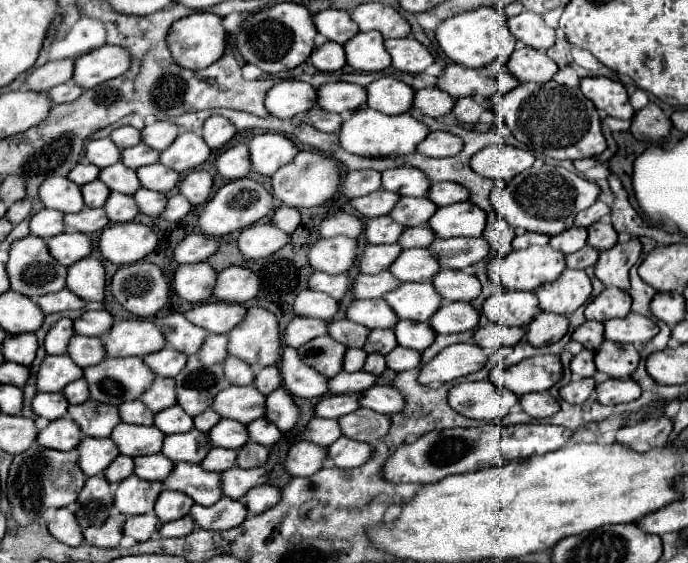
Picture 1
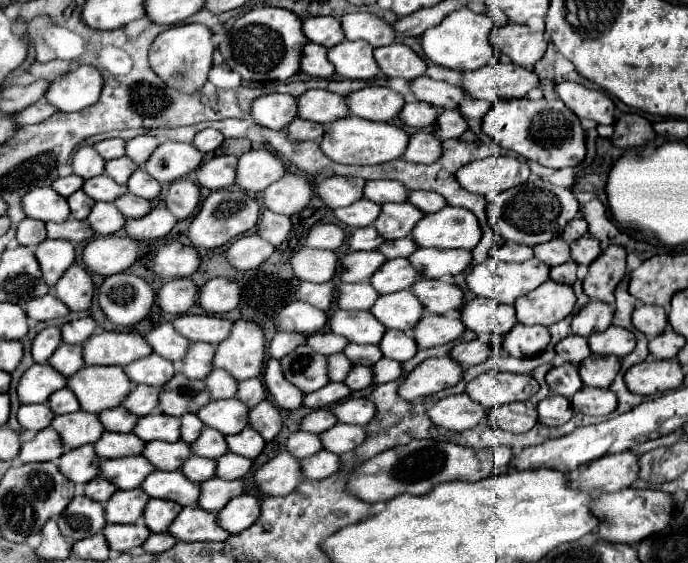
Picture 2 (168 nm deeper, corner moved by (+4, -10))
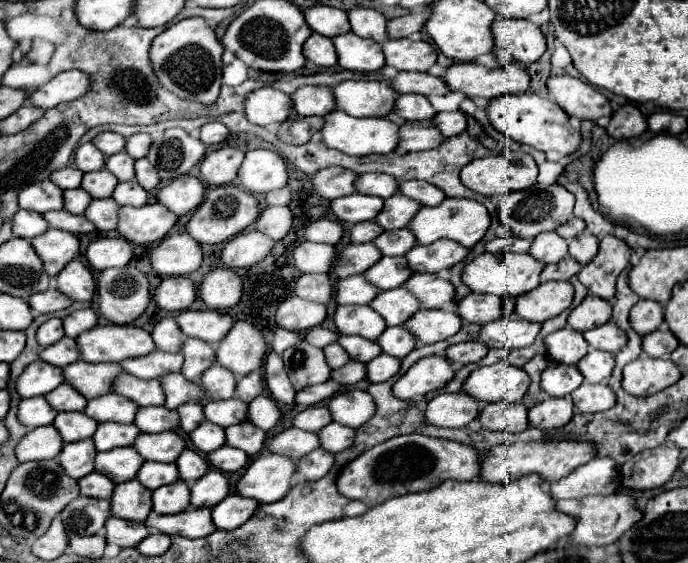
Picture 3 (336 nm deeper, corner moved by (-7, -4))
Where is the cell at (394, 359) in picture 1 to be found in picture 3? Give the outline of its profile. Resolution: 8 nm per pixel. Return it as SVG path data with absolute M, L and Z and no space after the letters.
M382 353L372 363L368 363L368 381L382 383L382 381L388 381L390 377L394 377L398 371L400 371L400 359Z

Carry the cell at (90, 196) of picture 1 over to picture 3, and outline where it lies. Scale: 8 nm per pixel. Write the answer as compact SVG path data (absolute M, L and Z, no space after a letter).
M82 187L80 189L72 189L72 191L64 191L64 207L70 213L84 215L84 211L88 209L90 203L92 203L92 195L88 195Z

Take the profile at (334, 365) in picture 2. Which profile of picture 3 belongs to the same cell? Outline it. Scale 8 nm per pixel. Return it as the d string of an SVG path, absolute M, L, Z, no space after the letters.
M328 345L324 347L324 355L326 355L326 361L332 369L340 369L340 365L346 365L350 361L348 353L344 351L342 345Z

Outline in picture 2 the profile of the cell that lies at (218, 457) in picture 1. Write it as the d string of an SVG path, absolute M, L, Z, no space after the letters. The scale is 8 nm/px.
M191 455L191 457L181 465L179 471L181 471L189 481L193 481L193 483L203 483L205 479L209 479L209 477L205 477L205 475L213 475L213 473L215 473L215 461L213 461L213 459L199 457L199 455Z

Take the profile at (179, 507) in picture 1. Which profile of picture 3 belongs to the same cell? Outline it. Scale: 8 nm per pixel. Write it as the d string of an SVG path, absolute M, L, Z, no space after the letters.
M184 481L164 485L164 487L158 487L154 491L152 501L154 501L154 511L158 515L180 513L180 511L190 507L190 489L188 489L188 485Z

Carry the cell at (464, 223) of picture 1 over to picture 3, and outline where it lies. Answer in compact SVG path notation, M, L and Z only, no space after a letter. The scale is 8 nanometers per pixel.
M444 199L442 205L438 207L422 207L420 213L414 217L410 231L416 235L418 241L424 241L424 245L434 243L436 239L452 239L472 249L486 235L488 227L490 227L490 215L482 203L474 199Z

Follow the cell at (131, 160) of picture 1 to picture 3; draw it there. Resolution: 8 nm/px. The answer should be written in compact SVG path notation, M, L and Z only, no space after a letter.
M126 151L110 155L106 159L106 169L112 171L120 181L134 181L134 177L136 177L136 173L134 173L134 159Z

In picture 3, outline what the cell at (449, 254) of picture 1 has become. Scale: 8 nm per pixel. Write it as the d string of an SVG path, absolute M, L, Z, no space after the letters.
M450 239L434 241L432 245L416 245L408 251L406 259L412 271L416 273L438 273L440 269L450 269L456 263L464 261L468 255L468 249L464 249L460 243Z

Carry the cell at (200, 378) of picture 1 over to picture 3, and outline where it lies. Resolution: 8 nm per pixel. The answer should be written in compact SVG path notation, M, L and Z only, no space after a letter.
M170 373L168 377L160 377L166 393L166 407L168 409L178 409L184 403L190 401L200 401L204 397L204 389L198 383L188 381L182 373Z

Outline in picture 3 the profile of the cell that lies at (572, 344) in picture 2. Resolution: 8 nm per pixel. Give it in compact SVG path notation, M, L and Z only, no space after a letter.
M560 329L544 339L548 357L558 363L576 365L588 353L588 341L576 329Z

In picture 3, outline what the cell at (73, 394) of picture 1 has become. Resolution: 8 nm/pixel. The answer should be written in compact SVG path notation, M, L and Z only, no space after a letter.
M68 383L48 393L46 401L50 401L56 411L84 411L84 405L88 405L88 401L80 393L76 393L76 389L72 389L72 385Z

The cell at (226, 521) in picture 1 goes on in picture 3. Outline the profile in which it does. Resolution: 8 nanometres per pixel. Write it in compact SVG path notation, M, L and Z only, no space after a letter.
M186 509L176 515L160 515L156 519L148 519L146 525L152 531L166 533L170 537L182 535L188 539L198 539L198 537L208 537L210 533L216 531L216 525L212 521L210 509Z

